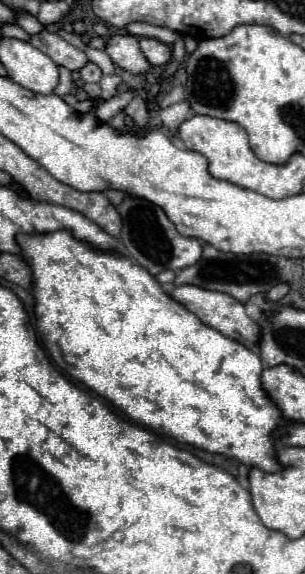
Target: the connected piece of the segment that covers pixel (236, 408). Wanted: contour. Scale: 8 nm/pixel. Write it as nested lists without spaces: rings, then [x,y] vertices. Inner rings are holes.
[[[54,231],[54,233],[46,233],[46,235],[18,235],[18,243],[22,243],[22,259],[26,261],[26,265],[34,273],[34,289],[36,289],[34,299],[36,299],[36,317],[38,317],[40,341],[48,349],[54,363],[62,371],[66,371],[70,377],[84,383],[92,391],[96,391],[100,397],[106,397],[110,403],[120,407],[136,423],[142,423],[142,425],[146,425],[158,433],[164,433],[164,435],[176,439],[178,443],[186,443],[186,445],[204,449],[204,451],[214,453],[214,455],[238,459],[242,465],[256,467],[256,469],[262,469],[266,473],[276,473],[276,471],[284,469],[276,457],[276,445],[278,443],[274,439],[274,433],[278,431],[280,425],[286,423],[286,419],[284,419],[282,411],[278,409],[278,405],[268,397],[268,393],[262,387],[260,379],[262,379],[264,365],[262,365],[260,355],[254,349],[248,349],[246,345],[242,345],[242,343],[222,335],[220,331],[204,325],[194,313],[190,313],[186,307],[182,307],[178,301],[174,301],[168,293],[164,293],[164,289],[160,287],[156,277],[152,277],[144,267],[132,265],[130,259],[124,257],[122,253],[104,253],[104,251],[92,249],[88,243],[74,239],[70,235],[70,231]]]

